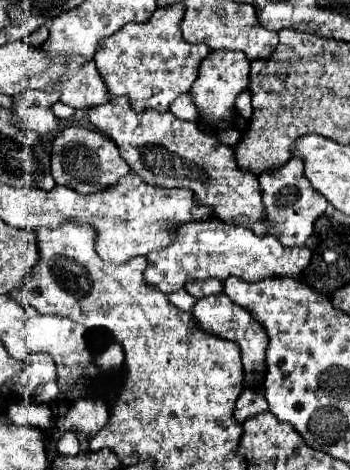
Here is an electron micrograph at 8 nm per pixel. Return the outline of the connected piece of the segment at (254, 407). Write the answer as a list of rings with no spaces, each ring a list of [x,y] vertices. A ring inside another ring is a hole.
[[[244,389],[242,395],[236,401],[236,409],[234,409],[234,417],[242,423],[248,417],[254,417],[256,413],[262,413],[268,409],[268,403],[264,401],[264,393],[262,391],[254,391],[254,389]]]

